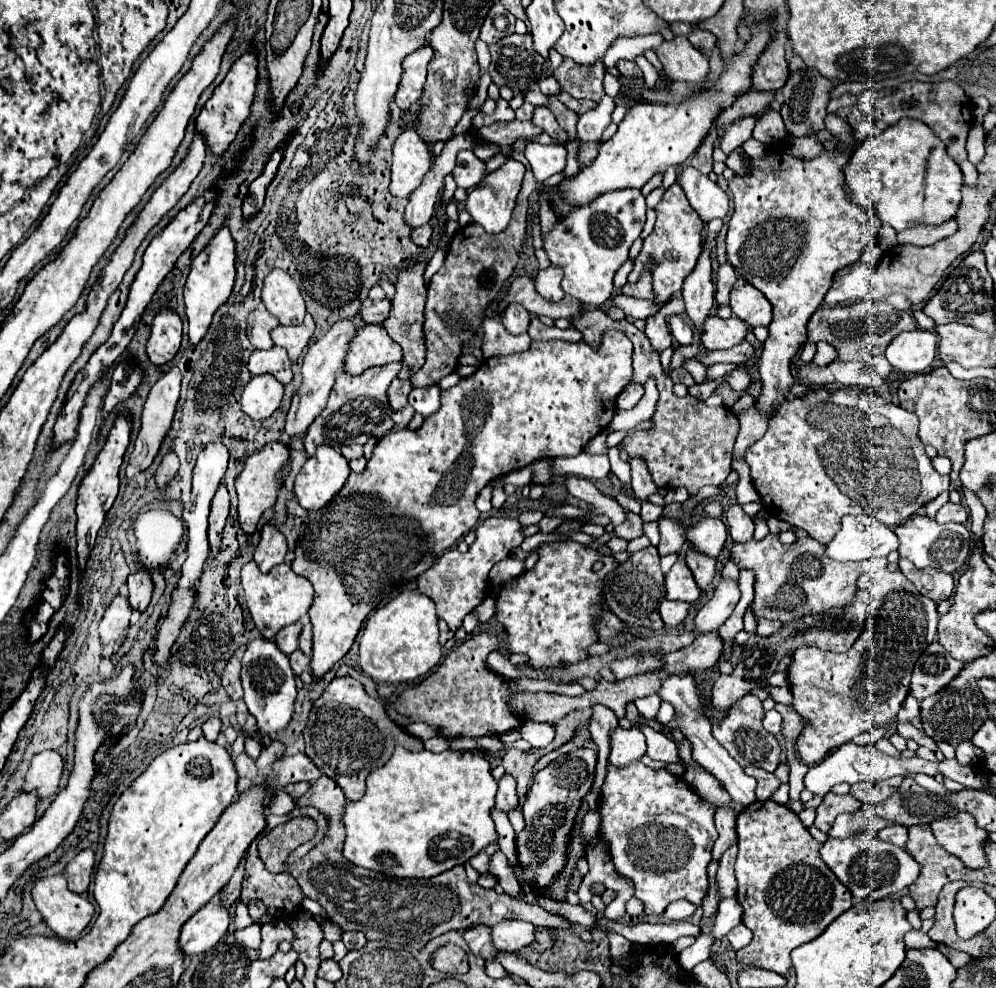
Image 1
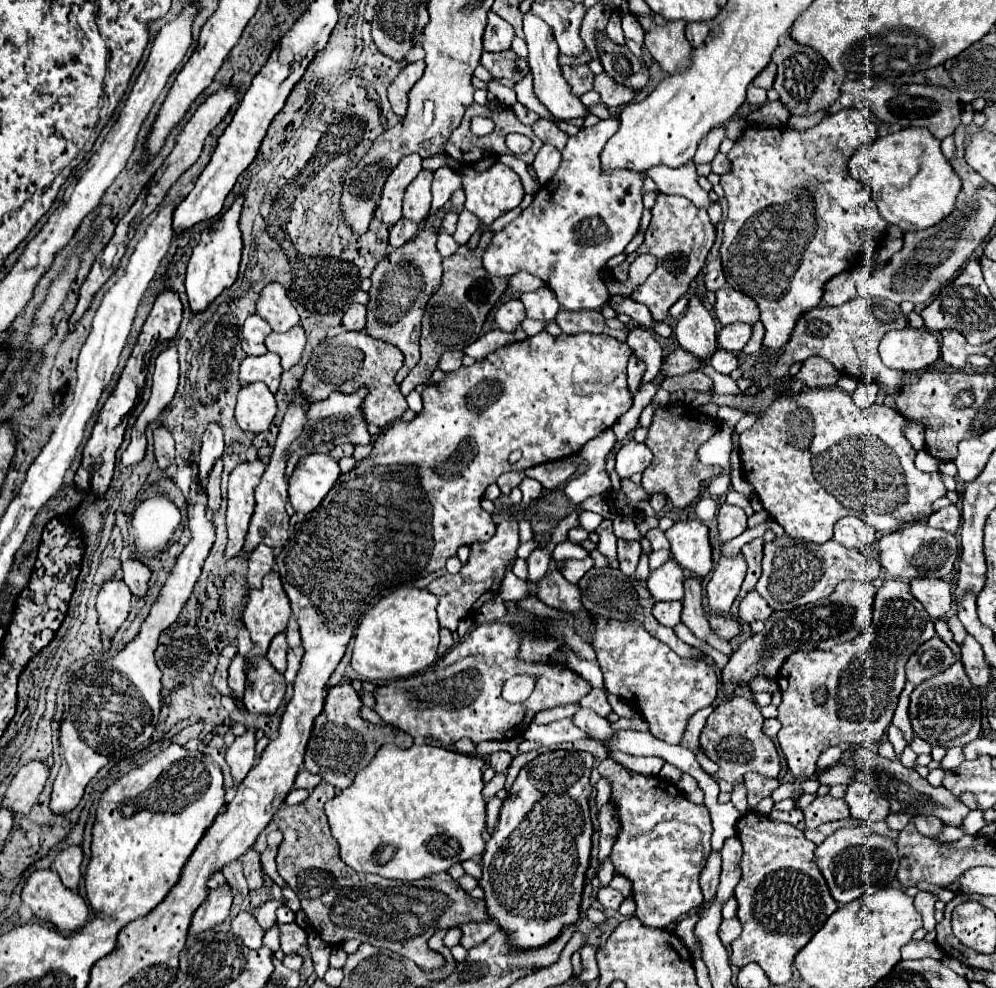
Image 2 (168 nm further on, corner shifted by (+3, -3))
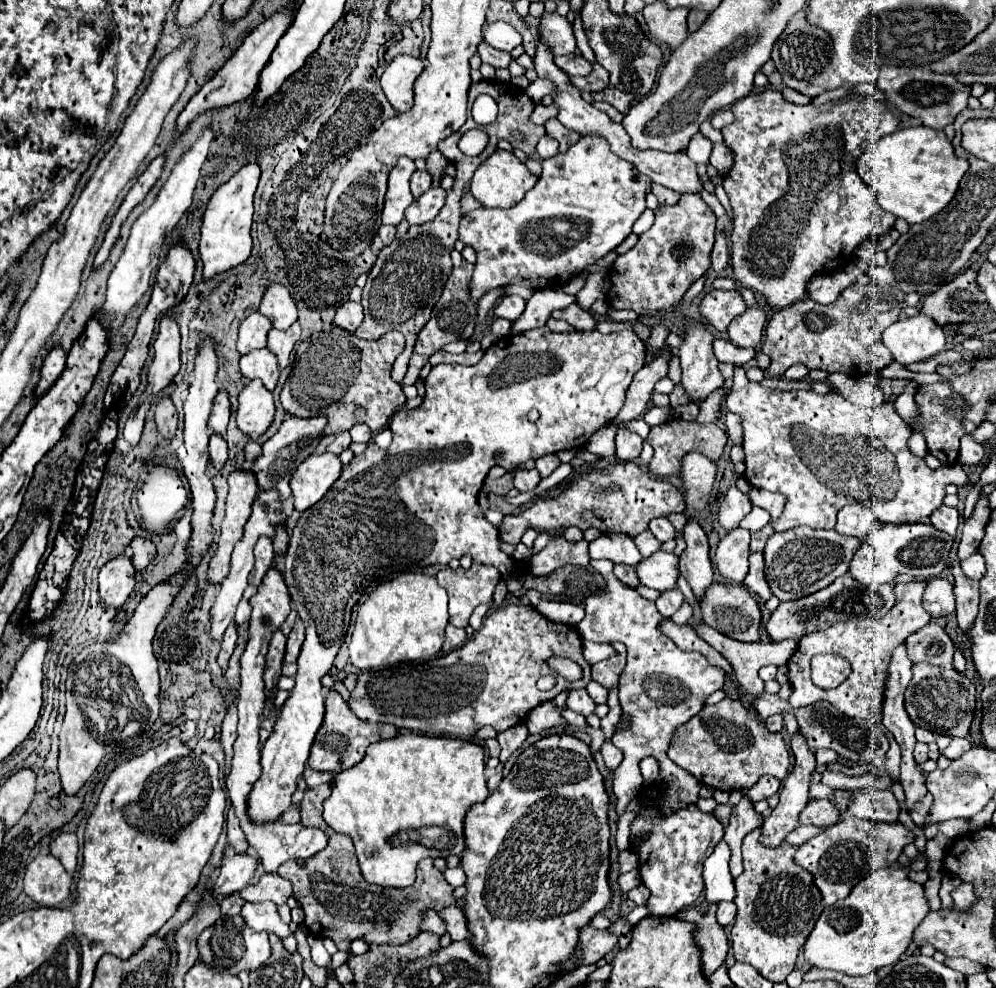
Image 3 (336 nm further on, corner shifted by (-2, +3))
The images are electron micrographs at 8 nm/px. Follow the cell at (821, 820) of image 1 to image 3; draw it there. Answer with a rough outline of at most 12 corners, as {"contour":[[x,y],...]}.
{"contour":[[829,799],[809,801],[801,811],[801,825],[829,827],[839,811]]}

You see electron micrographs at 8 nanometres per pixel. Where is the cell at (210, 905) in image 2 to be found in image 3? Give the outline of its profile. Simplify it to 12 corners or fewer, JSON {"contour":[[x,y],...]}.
{"contour":[[235,853],[221,865],[213,897],[247,887],[259,867],[249,853]]}

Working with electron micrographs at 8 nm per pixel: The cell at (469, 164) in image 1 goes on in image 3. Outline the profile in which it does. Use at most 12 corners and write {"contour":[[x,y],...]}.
{"contour":[[433,187],[405,209],[411,225],[433,221],[445,189]]}

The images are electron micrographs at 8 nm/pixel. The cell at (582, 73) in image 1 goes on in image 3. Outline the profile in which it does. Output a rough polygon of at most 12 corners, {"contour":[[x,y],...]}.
{"contour":[[581,55],[555,57],[567,75],[589,75],[591,63]]}

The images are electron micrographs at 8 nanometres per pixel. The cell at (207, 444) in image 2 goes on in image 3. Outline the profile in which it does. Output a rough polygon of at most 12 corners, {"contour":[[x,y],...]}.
{"contour":[[219,389],[209,427],[225,435],[229,423],[229,395]]}

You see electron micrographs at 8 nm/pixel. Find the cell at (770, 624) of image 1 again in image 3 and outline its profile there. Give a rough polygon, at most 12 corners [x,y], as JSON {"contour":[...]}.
{"contour":[[751,553],[751,569],[743,585],[761,601],[771,591],[763,575],[763,553]]}

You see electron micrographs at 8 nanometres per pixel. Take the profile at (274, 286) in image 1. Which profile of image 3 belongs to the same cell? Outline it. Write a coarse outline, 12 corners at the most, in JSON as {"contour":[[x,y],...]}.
{"contour":[[283,285],[267,287],[259,311],[285,331],[297,305]]}

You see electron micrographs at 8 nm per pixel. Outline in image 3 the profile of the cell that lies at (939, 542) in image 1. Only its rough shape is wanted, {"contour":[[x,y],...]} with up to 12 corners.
{"contour":[[881,525],[849,575],[893,585],[945,569],[953,539],[933,525]]}

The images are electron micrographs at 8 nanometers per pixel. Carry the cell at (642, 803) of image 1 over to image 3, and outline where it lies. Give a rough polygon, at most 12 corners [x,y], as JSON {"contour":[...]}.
{"contour":[[659,791],[631,825],[651,915],[703,893],[723,825],[689,805],[659,817]]}

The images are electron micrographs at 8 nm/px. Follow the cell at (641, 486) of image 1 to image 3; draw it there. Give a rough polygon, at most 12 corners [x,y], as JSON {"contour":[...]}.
{"contour":[[619,427],[615,437],[619,459],[637,459],[643,439]]}

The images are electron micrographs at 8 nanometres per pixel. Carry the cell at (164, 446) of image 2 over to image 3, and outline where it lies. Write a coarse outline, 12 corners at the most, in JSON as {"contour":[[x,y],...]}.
{"contour":[[171,397],[155,409],[155,423],[165,439],[177,431],[177,409]]}

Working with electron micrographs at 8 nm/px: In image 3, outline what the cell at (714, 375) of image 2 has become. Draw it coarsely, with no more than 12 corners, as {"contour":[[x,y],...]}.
{"contour":[[735,367],[745,479],[787,499],[775,531],[837,511],[919,523],[929,469],[893,403],[771,391]]}

